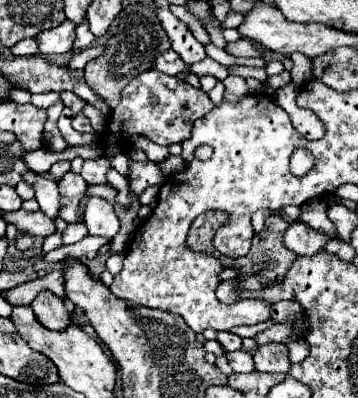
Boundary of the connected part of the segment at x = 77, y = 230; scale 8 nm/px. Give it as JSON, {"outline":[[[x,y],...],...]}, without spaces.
{"outline":[[[68,224],[66,230],[62,232],[62,242],[64,244],[74,244],[74,242],[80,242],[86,234],[88,232],[86,232],[84,224]]]}

